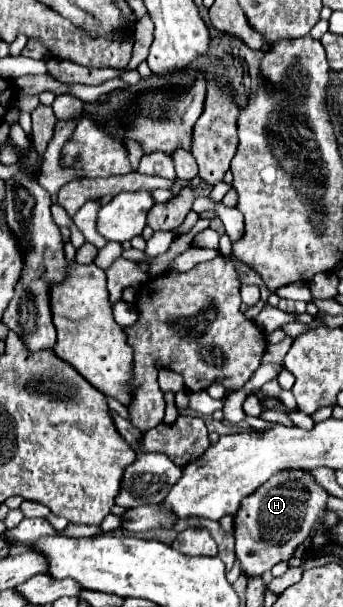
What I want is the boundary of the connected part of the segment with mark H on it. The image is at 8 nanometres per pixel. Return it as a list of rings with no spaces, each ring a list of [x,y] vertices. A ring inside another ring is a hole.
[[[293,468],[281,470],[259,486],[253,494],[243,498],[239,510],[235,512],[235,554],[241,568],[249,576],[261,576],[279,562],[289,562],[299,546],[311,536],[315,522],[327,510],[327,490],[315,482],[309,470]],[[263,538],[287,538],[283,544],[271,544]]]

